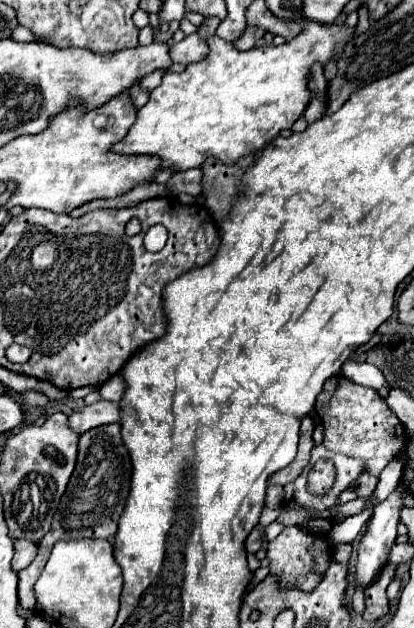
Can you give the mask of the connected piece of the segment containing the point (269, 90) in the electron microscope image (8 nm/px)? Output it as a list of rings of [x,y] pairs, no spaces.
[[[216,17],[207,18],[207,23],[199,27],[199,35],[209,37],[209,55],[203,61],[189,63],[183,73],[167,71],[163,83],[151,91],[149,101],[137,111],[137,121],[121,139],[111,147],[119,155],[157,155],[161,159],[161,169],[187,171],[201,167],[207,157],[215,157],[223,163],[235,163],[245,155],[255,155],[269,145],[281,129],[289,129],[305,111],[309,103],[307,79],[311,65],[319,61],[325,65],[333,53],[341,53],[345,43],[351,39],[353,29],[345,25],[321,25],[309,23],[305,29],[289,43],[277,47],[255,47],[251,51],[239,51],[233,45],[221,41],[216,35],[221,21]]]

